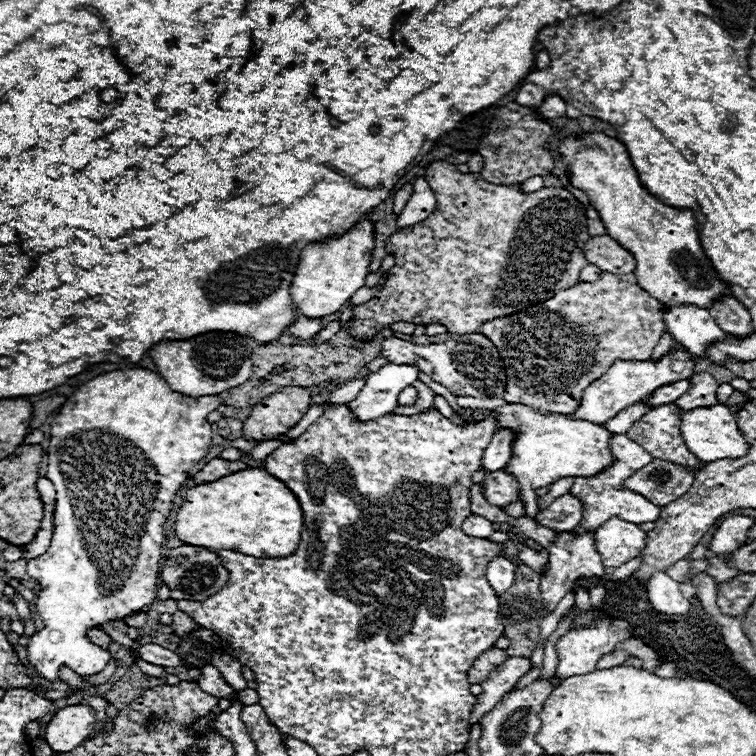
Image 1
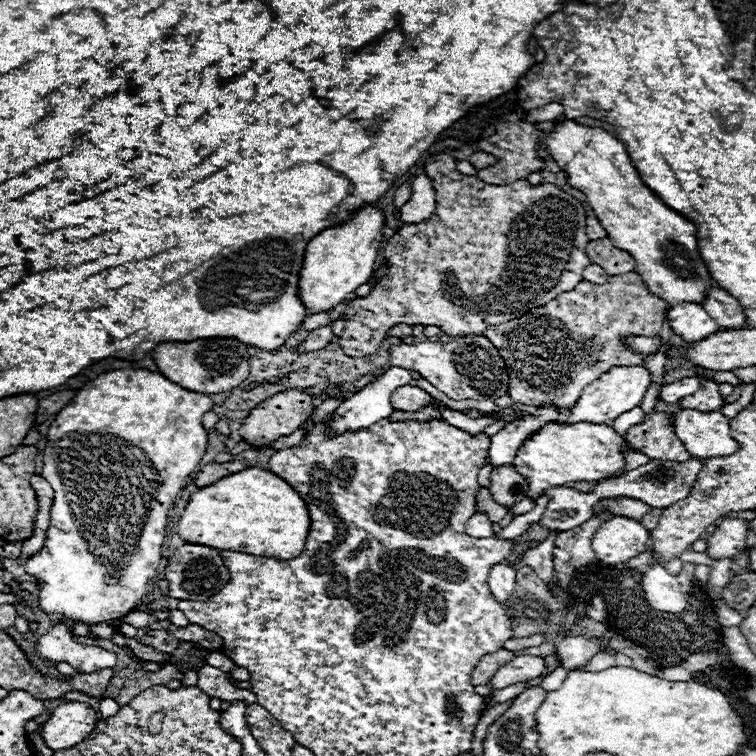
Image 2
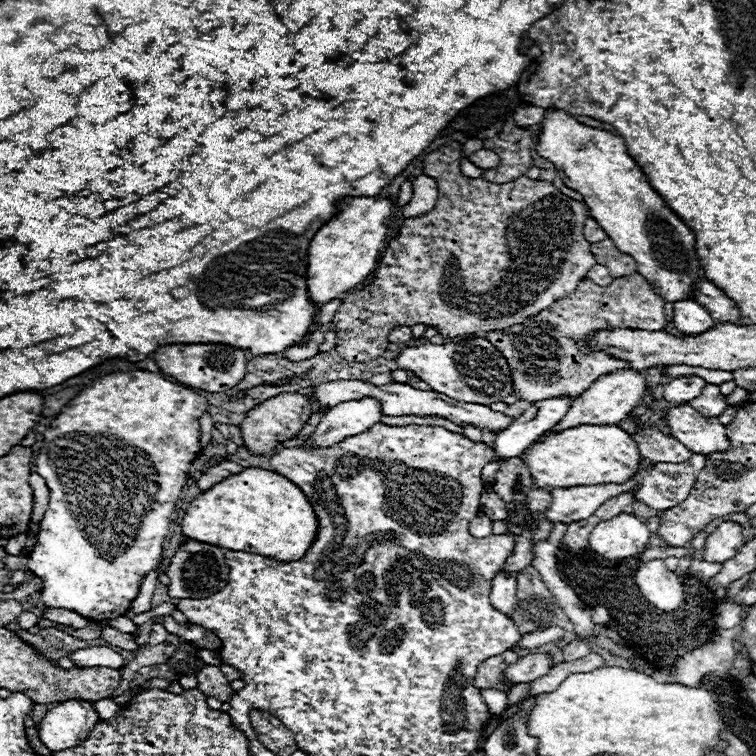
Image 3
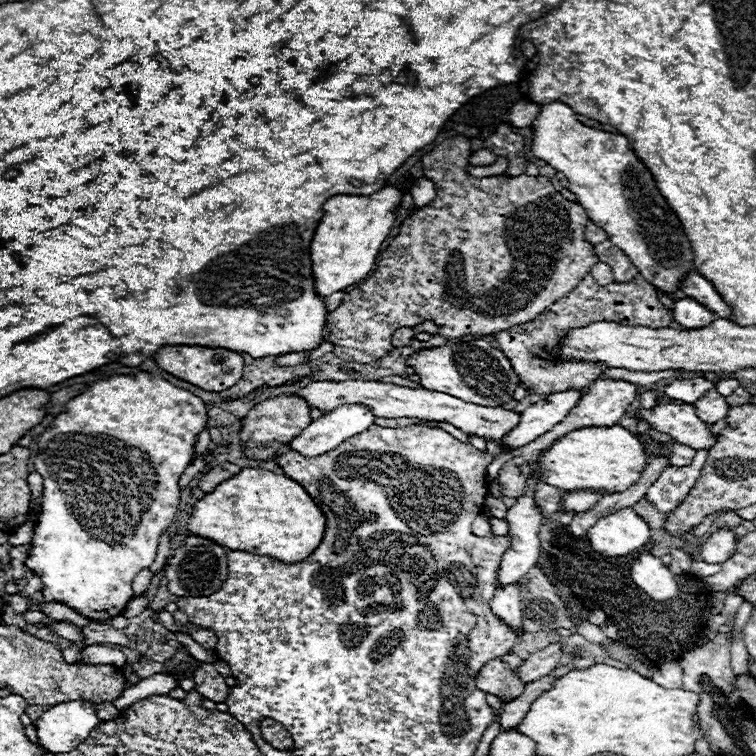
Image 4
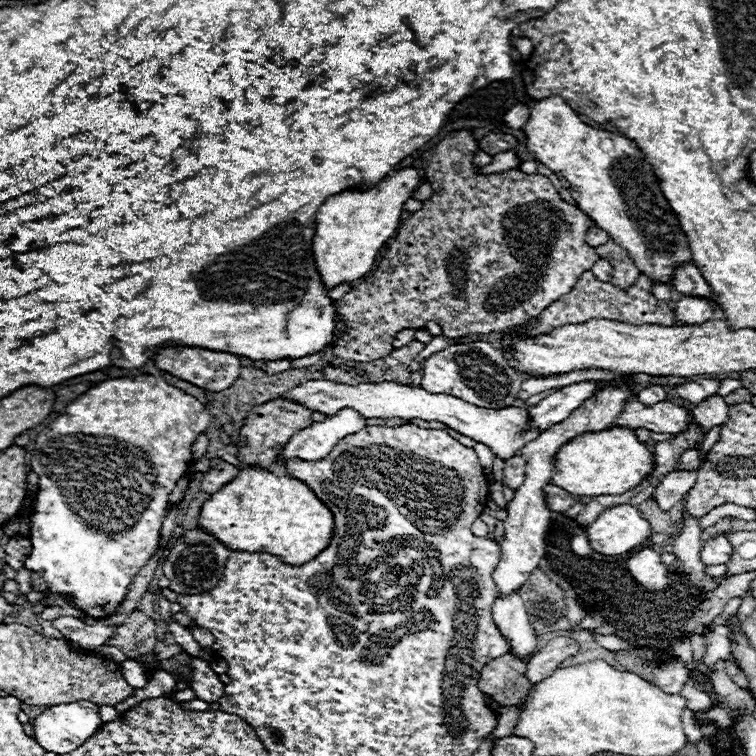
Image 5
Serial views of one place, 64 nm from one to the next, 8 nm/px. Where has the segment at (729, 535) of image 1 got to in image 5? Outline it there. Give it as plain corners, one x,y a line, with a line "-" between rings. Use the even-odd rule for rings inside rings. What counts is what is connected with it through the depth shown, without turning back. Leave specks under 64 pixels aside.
718,534
714,538
710,538
704,546
702,546
702,554
700,560
706,566
716,566
716,564
726,564
726,560
732,556
732,546
728,544
724,534

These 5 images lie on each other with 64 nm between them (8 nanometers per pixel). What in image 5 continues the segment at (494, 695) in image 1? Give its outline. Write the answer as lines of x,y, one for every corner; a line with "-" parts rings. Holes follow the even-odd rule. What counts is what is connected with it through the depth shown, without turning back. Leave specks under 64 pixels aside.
558,636
554,640
550,640
540,652
536,652
536,656
532,656
526,664
526,676
532,684
552,676
552,672
558,668
558,664
574,654
578,654
580,650
580,642
576,642
570,636

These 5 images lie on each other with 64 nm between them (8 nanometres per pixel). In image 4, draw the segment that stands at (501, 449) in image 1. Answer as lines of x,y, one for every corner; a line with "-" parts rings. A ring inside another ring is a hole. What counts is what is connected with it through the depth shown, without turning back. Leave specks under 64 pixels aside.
568,390
568,392
556,392
546,396
544,400
536,402
534,406
526,408
520,416
520,424
504,436
504,444
512,448
520,448
534,438
548,432
552,426
560,424
564,416
578,404
578,400
586,394
586,390

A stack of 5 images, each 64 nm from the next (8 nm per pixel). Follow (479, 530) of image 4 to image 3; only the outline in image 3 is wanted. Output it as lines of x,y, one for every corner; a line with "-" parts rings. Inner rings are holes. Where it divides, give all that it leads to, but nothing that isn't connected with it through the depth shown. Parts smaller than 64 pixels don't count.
484,514
476,516
472,522
470,522
470,534
476,536
476,538
486,538
492,534
492,520

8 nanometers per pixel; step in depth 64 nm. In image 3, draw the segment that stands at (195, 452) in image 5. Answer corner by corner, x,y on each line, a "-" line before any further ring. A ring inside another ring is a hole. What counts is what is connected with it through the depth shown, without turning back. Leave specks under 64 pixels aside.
204,414
202,418
200,418
200,448
204,450
208,444
210,444
210,432
212,432
212,428
214,428
214,422
212,422
212,416
210,414

